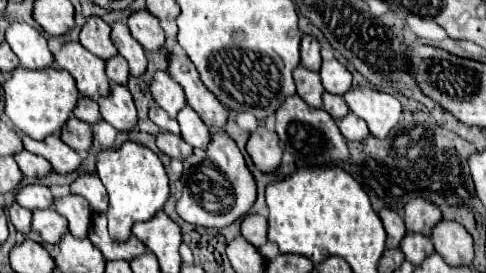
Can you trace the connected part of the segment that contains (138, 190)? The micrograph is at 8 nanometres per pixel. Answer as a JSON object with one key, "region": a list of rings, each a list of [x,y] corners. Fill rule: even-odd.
{"region":[[[126,141],[120,149],[106,149],[98,153],[96,159],[96,173],[102,179],[104,187],[108,189],[110,205],[108,205],[108,231],[112,239],[128,239],[132,233],[132,225],[136,221],[148,221],[152,219],[166,203],[170,195],[168,187],[168,175],[164,171],[162,161],[154,151],[148,151],[146,147],[140,147],[138,143]]]}

